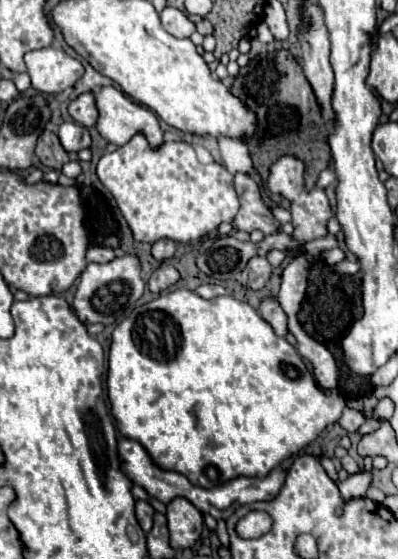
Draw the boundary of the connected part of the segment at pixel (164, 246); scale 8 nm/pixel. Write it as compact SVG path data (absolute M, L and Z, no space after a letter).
M160 239L152 245L152 255L158 261L170 259L170 257L174 257L174 253L176 253L176 243L172 239Z

